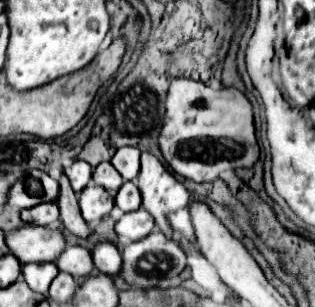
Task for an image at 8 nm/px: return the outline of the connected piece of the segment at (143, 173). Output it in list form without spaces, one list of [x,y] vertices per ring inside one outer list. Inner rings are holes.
[[[142,153],[138,189],[142,193],[142,207],[154,217],[156,227],[164,235],[170,235],[172,229],[168,217],[190,203],[186,187],[176,181],[154,155]]]

